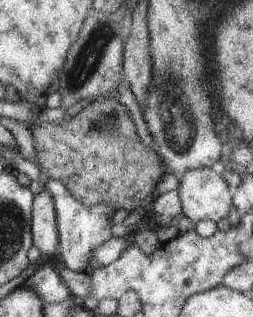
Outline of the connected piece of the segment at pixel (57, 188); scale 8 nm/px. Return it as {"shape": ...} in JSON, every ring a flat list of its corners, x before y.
{"shape":[[49,180,43,188,52,197,57,230,57,258,68,270,90,272,91,274,94,270,87,268,90,253,97,246,112,238,110,216,115,210,106,203,96,203,92,206,83,205,60,181]]}

